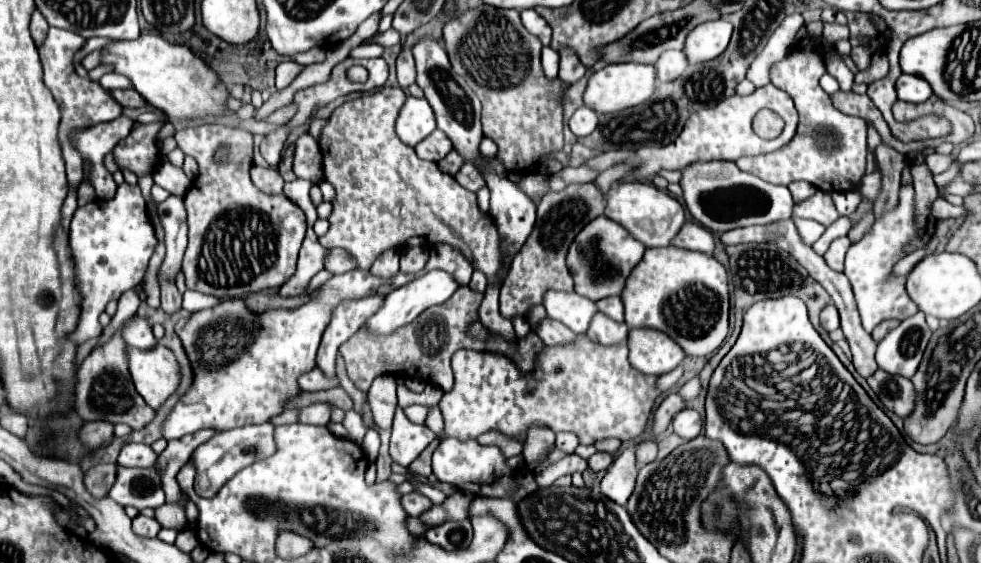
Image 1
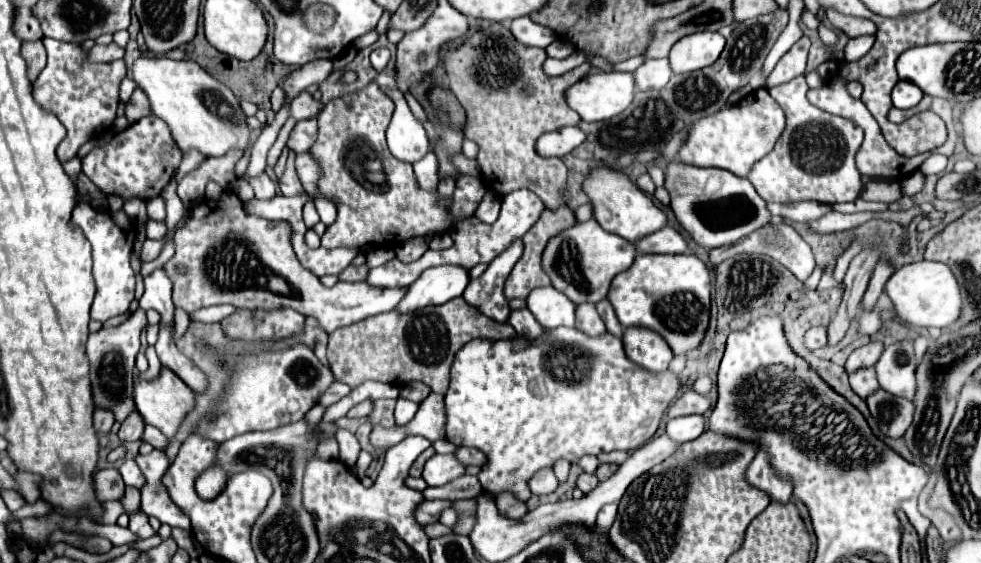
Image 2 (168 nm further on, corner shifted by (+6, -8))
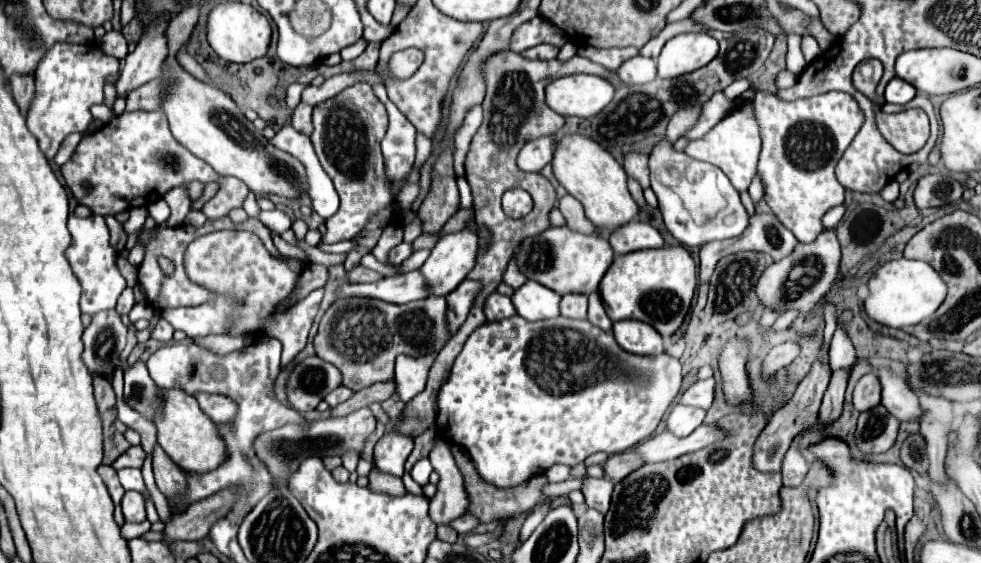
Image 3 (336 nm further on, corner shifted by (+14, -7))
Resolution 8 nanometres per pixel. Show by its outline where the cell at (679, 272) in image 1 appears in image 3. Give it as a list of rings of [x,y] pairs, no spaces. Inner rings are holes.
[[[678,244],[662,246],[660,250],[636,250],[624,256],[616,256],[612,268],[608,268],[604,280],[600,282],[600,296],[612,322],[624,318],[642,320],[654,326],[664,340],[670,340],[688,314],[696,286],[696,264],[688,250]]]

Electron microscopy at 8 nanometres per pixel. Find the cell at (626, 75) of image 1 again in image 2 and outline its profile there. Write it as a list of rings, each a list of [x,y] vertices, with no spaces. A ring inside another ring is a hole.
[[[600,71],[600,73],[594,73],[594,75],[584,77],[578,83],[574,83],[566,91],[566,101],[568,101],[568,105],[572,105],[572,109],[580,115],[582,121],[590,123],[590,121],[606,121],[606,119],[620,115],[632,103],[634,93],[636,93],[636,83],[634,83],[632,73],[618,73],[618,71],[604,73],[604,71]]]

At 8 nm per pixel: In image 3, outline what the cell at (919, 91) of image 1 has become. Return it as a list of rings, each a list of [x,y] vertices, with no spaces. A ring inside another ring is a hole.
[[[892,78],[886,86],[884,96],[886,96],[886,102],[890,104],[908,104],[916,96],[916,88],[904,82],[902,78]]]

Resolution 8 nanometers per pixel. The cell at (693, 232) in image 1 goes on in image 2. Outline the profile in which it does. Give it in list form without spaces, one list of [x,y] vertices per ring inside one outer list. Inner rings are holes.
[[[666,227],[666,229],[660,229],[658,233],[652,233],[650,237],[640,239],[638,251],[662,253],[662,255],[680,255],[680,253],[688,253],[688,245],[676,229]]]

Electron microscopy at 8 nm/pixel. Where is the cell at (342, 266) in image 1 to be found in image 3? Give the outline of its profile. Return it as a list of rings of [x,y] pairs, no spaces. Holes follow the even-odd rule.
[[[356,266],[348,272],[348,280],[350,282],[376,282],[376,280],[382,280],[384,276],[370,270],[370,268],[364,268],[364,266]]]

